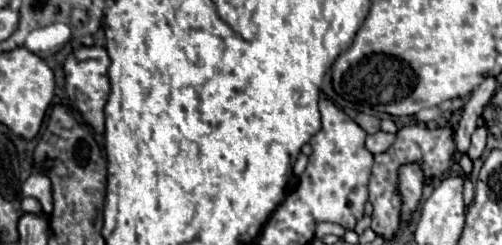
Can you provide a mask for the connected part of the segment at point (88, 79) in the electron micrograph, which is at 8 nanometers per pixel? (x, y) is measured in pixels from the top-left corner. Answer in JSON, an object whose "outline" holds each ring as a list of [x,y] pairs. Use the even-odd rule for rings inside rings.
{"outline":[[[82,46],[74,50],[64,64],[66,72],[66,94],[74,102],[74,106],[80,110],[84,120],[98,132],[104,132],[104,104],[110,94],[110,80],[108,80],[108,66],[110,58],[108,52],[100,46]]]}

